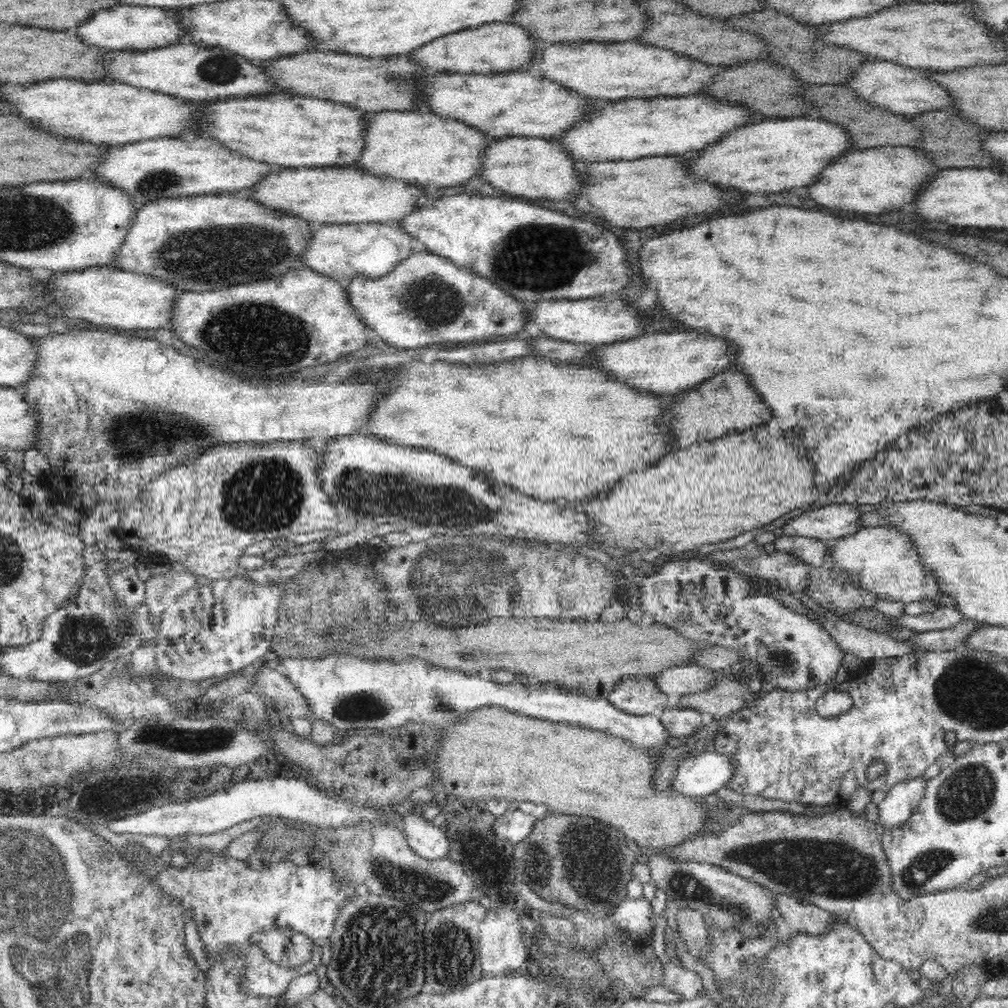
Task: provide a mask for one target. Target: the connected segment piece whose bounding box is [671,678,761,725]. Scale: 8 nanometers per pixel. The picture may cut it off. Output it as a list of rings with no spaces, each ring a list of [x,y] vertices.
[[[747,679],[730,684],[718,684],[714,688],[695,693],[688,693],[674,697],[671,705],[679,709],[696,709],[705,718],[716,720],[720,725],[724,720],[732,716],[732,713],[742,709],[754,708],[760,694],[753,694],[748,691]]]

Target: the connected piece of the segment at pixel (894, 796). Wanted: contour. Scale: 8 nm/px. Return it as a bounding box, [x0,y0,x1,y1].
[878,776,928,829]

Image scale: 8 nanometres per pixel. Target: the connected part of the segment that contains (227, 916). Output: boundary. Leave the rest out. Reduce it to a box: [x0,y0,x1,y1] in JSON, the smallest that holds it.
[152,854,349,996]

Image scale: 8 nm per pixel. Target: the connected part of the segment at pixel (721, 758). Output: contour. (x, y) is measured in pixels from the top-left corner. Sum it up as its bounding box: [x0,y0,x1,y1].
[673,749,736,798]

